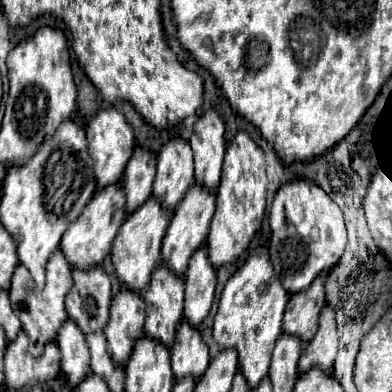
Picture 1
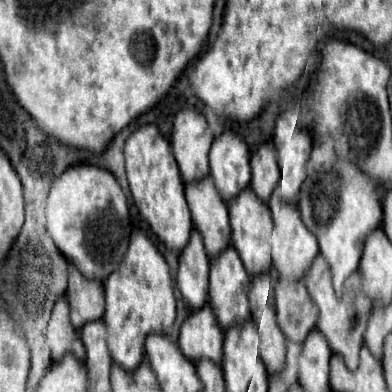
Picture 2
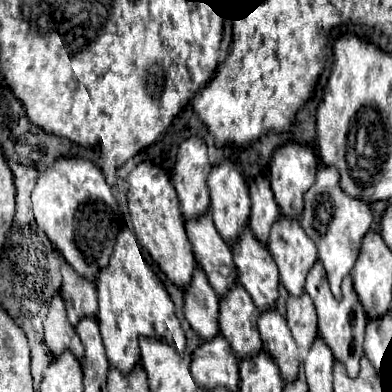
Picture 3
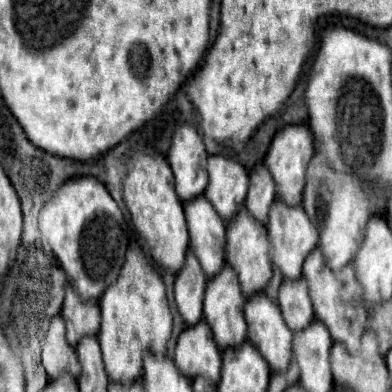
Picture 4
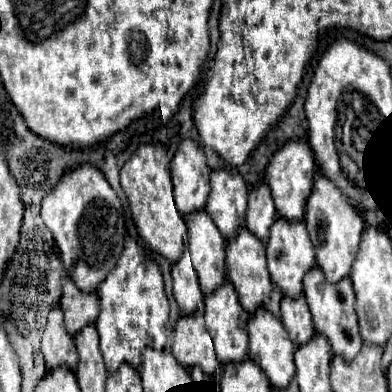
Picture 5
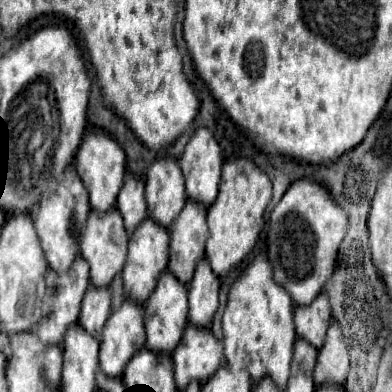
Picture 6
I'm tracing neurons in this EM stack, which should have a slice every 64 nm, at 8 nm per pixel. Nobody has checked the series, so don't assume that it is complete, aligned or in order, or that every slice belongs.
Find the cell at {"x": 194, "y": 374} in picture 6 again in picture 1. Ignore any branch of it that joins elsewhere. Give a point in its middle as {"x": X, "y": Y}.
{"x": 189, "y": 356}

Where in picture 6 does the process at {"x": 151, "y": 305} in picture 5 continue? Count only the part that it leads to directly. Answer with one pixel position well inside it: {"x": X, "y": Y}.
{"x": 259, "y": 318}

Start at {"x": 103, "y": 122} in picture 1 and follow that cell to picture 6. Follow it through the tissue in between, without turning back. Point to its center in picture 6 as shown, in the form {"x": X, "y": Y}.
{"x": 101, "y": 164}

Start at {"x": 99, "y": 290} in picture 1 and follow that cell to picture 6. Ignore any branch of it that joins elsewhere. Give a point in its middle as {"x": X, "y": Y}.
{"x": 96, "y": 310}

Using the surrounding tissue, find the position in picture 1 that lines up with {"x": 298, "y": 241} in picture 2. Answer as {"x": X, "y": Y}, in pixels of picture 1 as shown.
{"x": 82, "y": 235}

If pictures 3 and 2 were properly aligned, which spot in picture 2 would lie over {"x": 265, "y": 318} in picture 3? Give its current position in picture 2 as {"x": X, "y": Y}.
{"x": 256, "y": 289}

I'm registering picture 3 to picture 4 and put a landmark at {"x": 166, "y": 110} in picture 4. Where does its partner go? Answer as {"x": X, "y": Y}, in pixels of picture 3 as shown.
{"x": 174, "y": 130}

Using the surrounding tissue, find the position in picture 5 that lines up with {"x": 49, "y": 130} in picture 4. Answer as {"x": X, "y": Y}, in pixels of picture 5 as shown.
{"x": 48, "y": 117}

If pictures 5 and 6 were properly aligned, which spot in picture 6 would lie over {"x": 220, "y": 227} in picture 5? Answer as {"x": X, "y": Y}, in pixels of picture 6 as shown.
{"x": 172, "y": 214}

